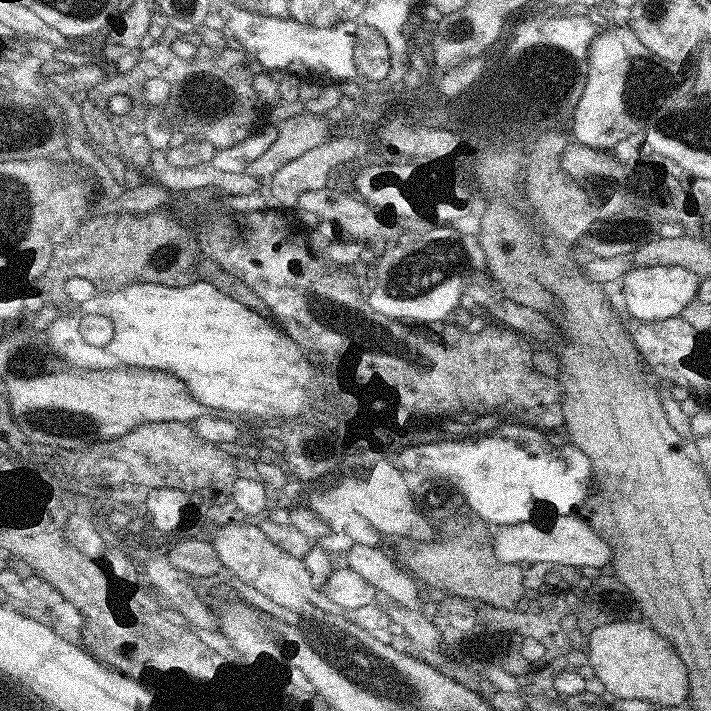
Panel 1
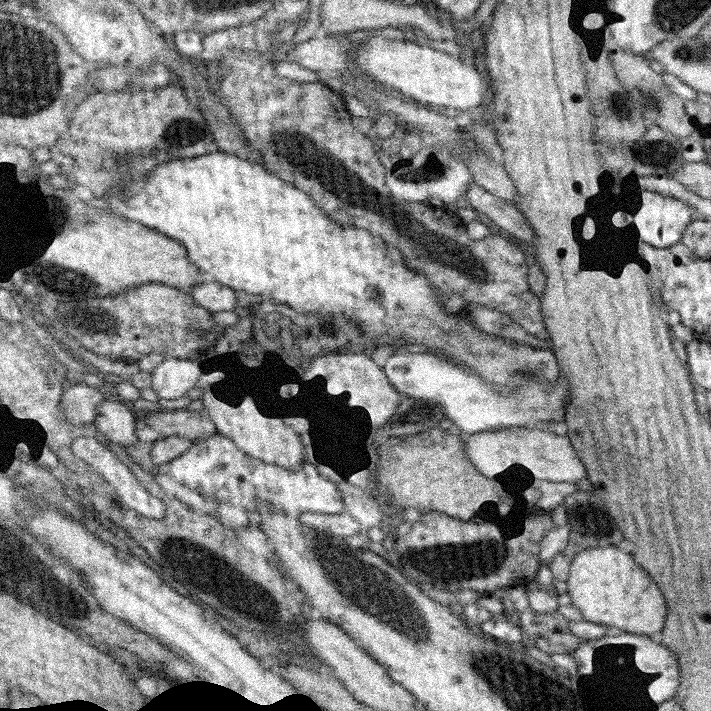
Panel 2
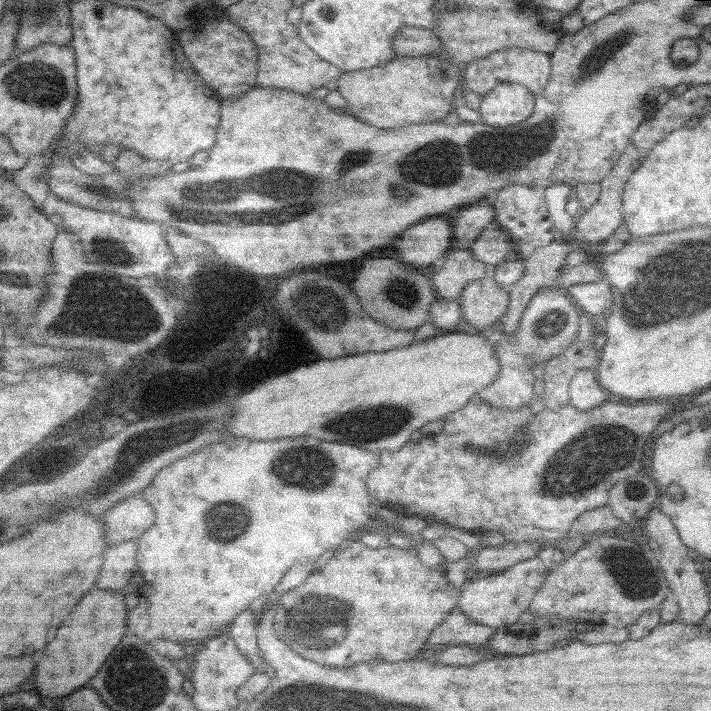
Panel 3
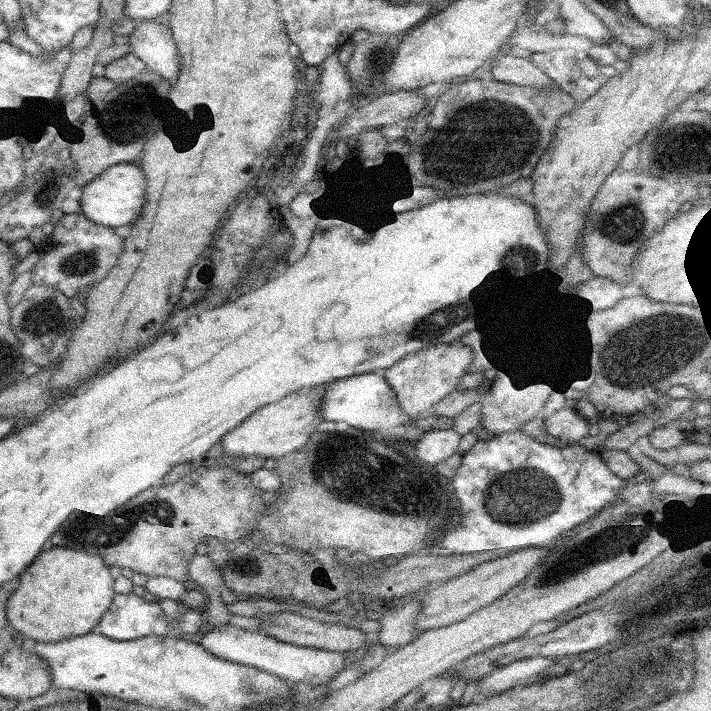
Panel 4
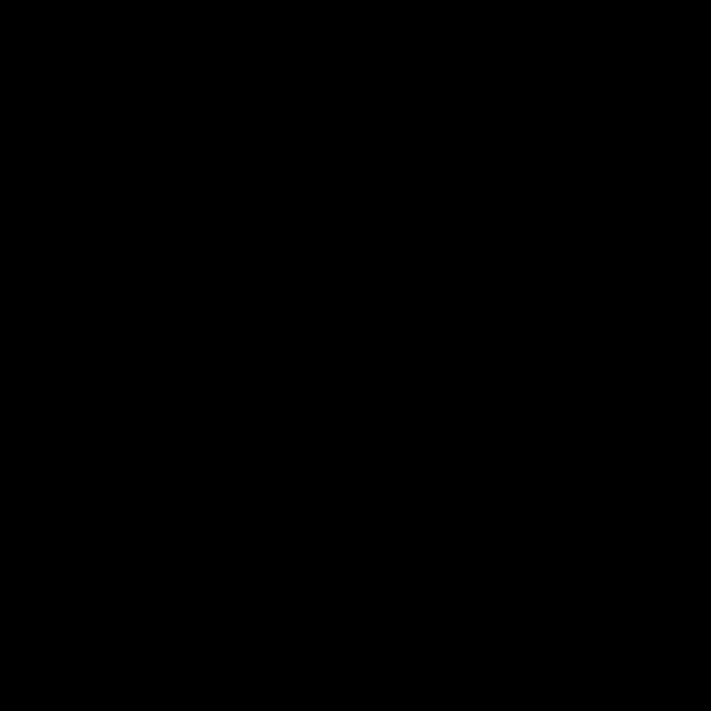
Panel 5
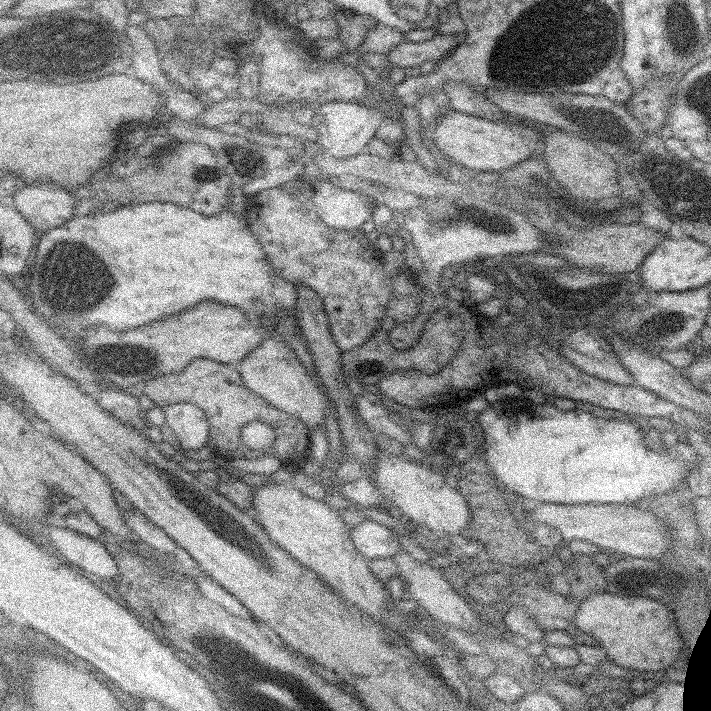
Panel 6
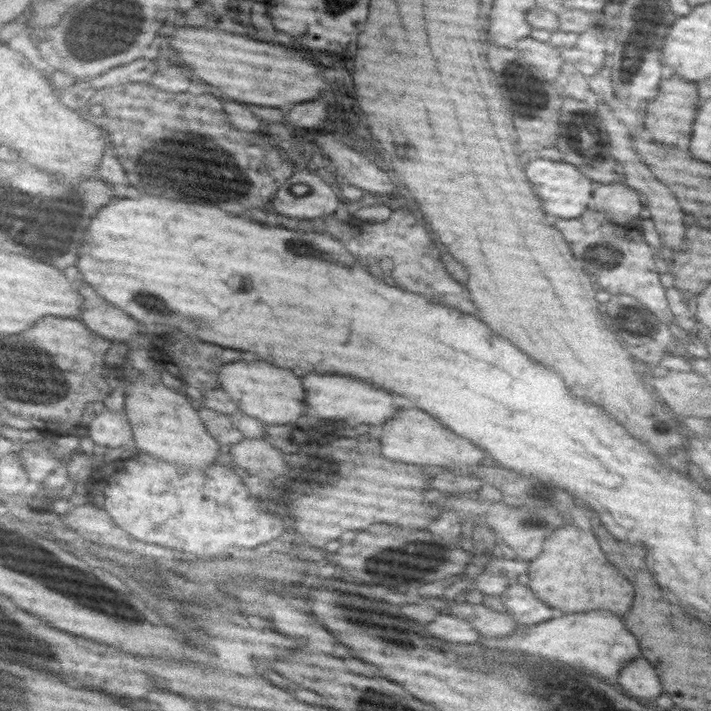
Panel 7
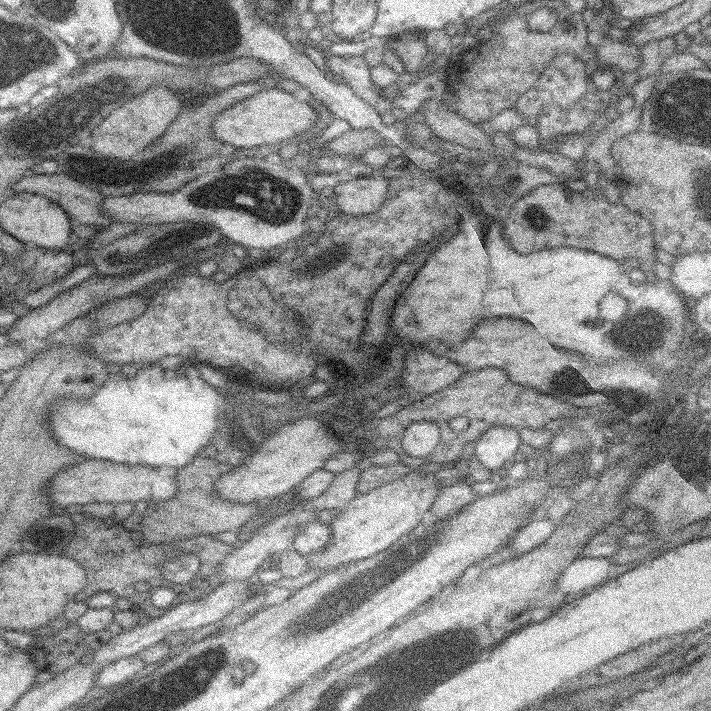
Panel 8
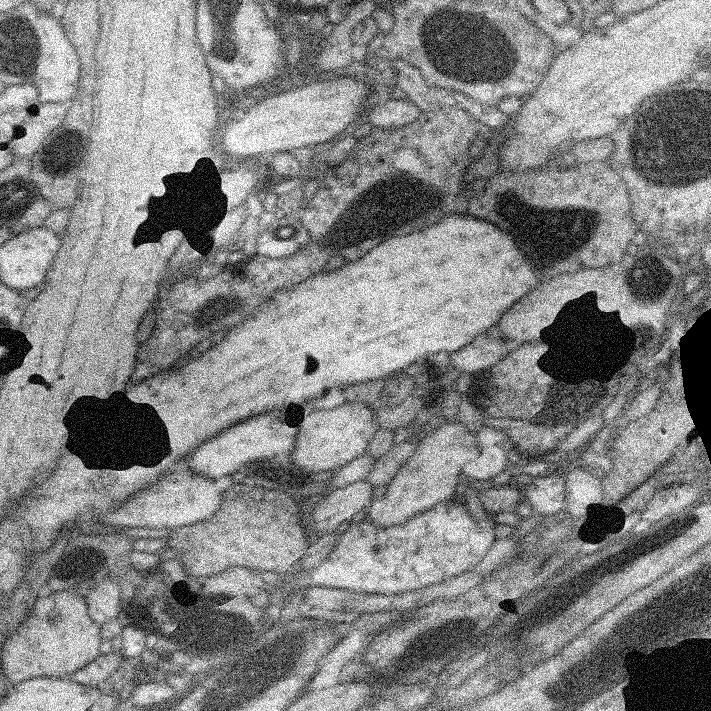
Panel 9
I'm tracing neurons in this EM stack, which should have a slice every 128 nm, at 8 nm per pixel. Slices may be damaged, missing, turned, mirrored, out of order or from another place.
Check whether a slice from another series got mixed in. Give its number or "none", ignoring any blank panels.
3

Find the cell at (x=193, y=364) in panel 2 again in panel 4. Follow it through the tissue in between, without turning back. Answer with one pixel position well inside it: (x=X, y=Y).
(x=564, y=425)

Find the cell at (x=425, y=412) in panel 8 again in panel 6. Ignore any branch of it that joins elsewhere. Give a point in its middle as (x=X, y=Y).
(x=219, y=388)

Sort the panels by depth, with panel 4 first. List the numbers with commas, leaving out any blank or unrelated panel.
4, 7, 9, 2, 1, 8, 6

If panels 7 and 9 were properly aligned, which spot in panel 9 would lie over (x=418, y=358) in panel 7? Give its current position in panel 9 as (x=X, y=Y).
(x=192, y=413)

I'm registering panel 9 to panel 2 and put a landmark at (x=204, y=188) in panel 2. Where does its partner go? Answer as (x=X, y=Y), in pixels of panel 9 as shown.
(x=477, y=251)

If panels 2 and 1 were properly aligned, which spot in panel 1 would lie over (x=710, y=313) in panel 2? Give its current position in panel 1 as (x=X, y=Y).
(x=709, y=386)

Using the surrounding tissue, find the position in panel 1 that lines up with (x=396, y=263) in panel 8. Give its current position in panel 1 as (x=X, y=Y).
(x=288, y=327)

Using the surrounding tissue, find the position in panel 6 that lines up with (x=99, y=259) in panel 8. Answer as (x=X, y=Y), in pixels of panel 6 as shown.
(x=600, y=299)

